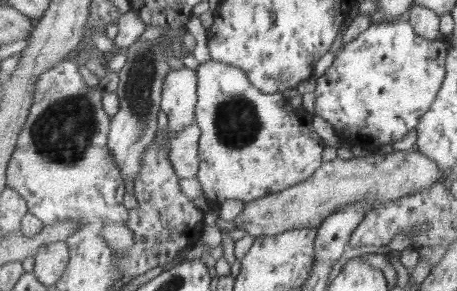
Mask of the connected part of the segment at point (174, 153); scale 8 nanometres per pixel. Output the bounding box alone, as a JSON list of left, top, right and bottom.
[169,121,202,179]

